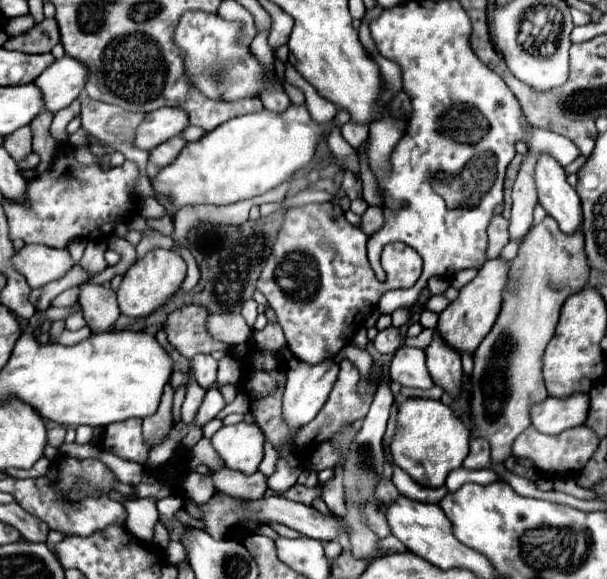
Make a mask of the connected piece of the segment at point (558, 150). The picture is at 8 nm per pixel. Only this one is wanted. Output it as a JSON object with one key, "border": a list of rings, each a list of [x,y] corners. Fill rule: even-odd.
{"border":[[[530,127],[530,137],[528,141],[532,143],[534,151],[540,153],[548,153],[552,155],[562,167],[566,167],[568,163],[572,163],[578,157],[576,145],[572,145],[568,141],[568,137],[560,137],[558,133],[552,133],[548,129],[540,129],[540,127]]]}

